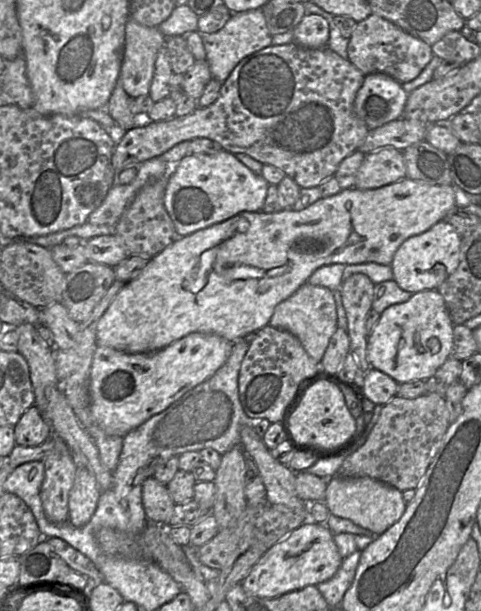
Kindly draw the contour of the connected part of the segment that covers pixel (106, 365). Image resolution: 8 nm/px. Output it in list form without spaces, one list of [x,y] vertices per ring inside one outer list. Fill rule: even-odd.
[[[195,332],[153,353],[132,354],[98,346],[89,379],[95,421],[107,435],[123,438],[212,377],[228,359],[232,345],[233,342],[218,335]]]

